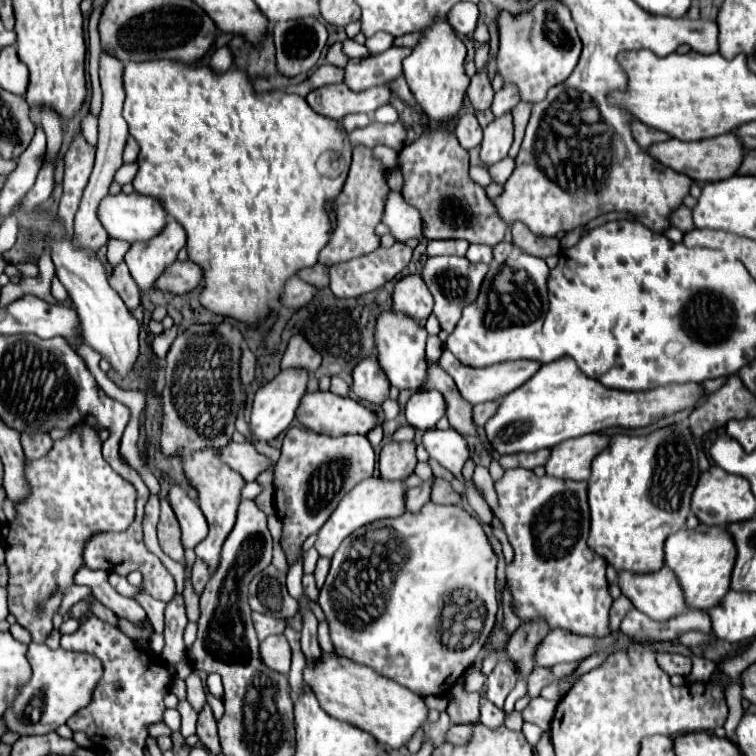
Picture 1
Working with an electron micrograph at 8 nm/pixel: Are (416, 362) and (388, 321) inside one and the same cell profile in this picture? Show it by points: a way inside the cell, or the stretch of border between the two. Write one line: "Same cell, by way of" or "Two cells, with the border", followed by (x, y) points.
Same cell, by way of (403, 346)

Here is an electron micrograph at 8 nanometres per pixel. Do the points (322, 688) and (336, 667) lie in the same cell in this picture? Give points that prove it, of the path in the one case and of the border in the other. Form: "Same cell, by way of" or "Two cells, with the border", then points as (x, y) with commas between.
Same cell, by way of (329, 674)

